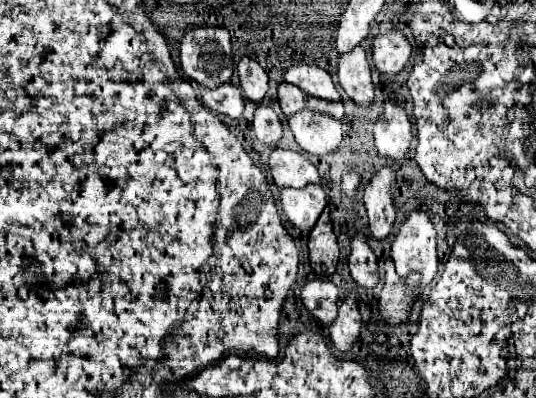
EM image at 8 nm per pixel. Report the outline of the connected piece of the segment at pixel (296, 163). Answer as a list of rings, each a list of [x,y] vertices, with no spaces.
[[[272,149],[268,165],[278,187],[306,187],[308,183],[320,183],[316,165],[298,151]]]

